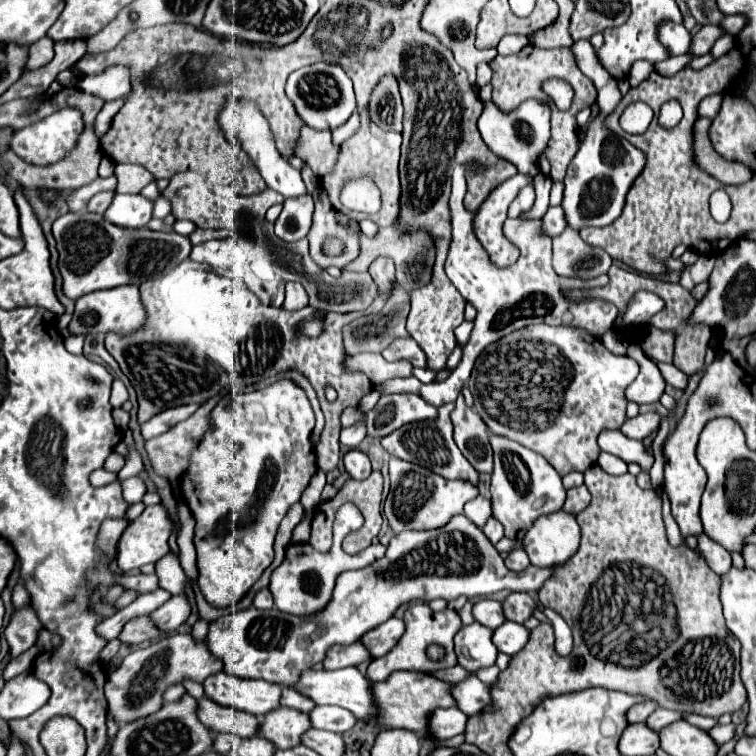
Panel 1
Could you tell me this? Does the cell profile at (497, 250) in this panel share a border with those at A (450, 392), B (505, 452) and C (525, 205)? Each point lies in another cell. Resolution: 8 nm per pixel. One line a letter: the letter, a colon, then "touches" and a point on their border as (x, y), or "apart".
A: touches (486, 250)
B: apart
C: touches (516, 196)

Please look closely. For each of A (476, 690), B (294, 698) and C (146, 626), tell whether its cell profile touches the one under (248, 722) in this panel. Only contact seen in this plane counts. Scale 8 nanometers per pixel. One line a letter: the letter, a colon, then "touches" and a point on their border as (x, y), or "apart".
A: apart
B: apart
C: apart

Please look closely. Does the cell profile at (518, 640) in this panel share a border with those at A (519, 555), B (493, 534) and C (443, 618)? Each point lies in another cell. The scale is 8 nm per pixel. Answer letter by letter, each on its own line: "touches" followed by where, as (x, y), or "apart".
A: apart
B: apart
C: apart

